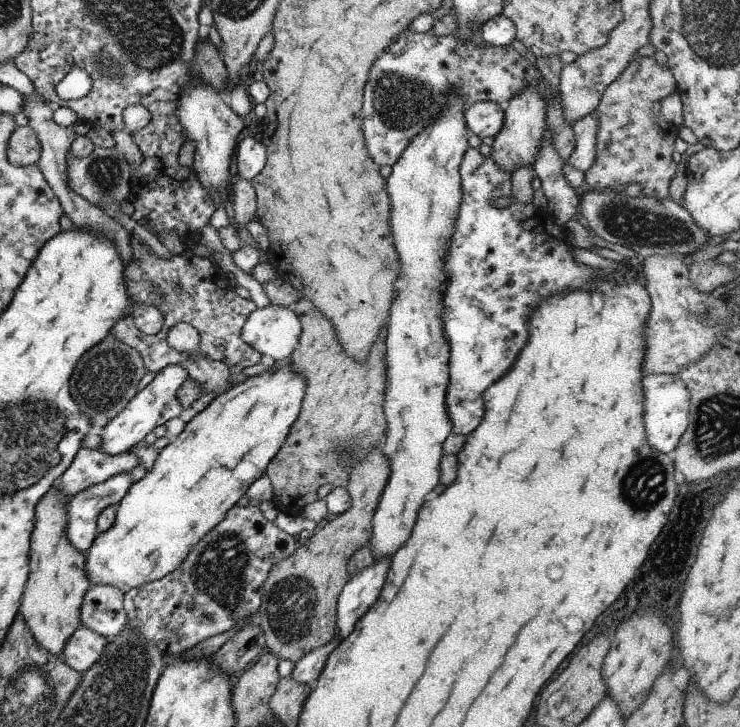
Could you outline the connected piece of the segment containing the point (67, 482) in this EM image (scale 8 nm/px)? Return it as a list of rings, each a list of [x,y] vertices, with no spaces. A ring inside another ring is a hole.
[[[80,448],[54,486],[61,490],[61,496],[72,497],[115,474],[129,474],[137,464],[139,460],[131,450],[109,456],[99,449]]]

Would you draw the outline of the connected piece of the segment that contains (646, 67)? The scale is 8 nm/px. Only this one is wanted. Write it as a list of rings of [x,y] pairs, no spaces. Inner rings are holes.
[[[633,56],[633,60],[621,71],[611,84],[605,87],[601,100],[595,107],[597,116],[597,130],[595,130],[595,162],[584,172],[584,184],[590,190],[622,189],[627,184],[639,184],[641,195],[667,199],[669,196],[669,183],[677,172],[677,164],[671,159],[674,151],[673,141],[676,132],[670,131],[669,124],[662,118],[659,108],[660,102],[676,90],[673,75],[665,65],[659,65],[652,57]]]

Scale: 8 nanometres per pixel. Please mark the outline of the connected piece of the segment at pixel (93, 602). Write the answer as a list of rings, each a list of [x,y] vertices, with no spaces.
[[[93,584],[83,595],[80,624],[105,638],[115,636],[126,624],[123,593],[115,586]]]

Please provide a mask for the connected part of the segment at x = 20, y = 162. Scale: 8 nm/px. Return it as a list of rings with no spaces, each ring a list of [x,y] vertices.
[[[29,126],[13,129],[6,144],[6,159],[16,167],[35,165],[40,155],[40,144],[35,131]]]

